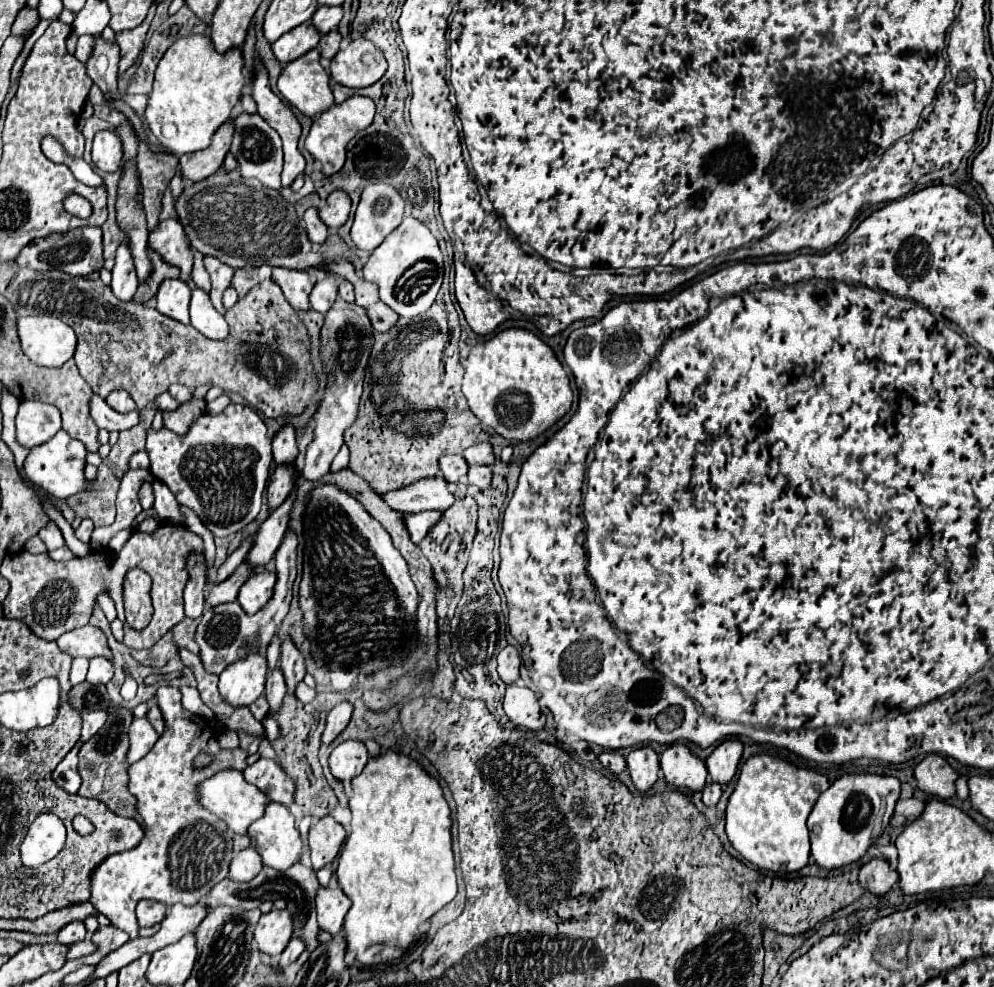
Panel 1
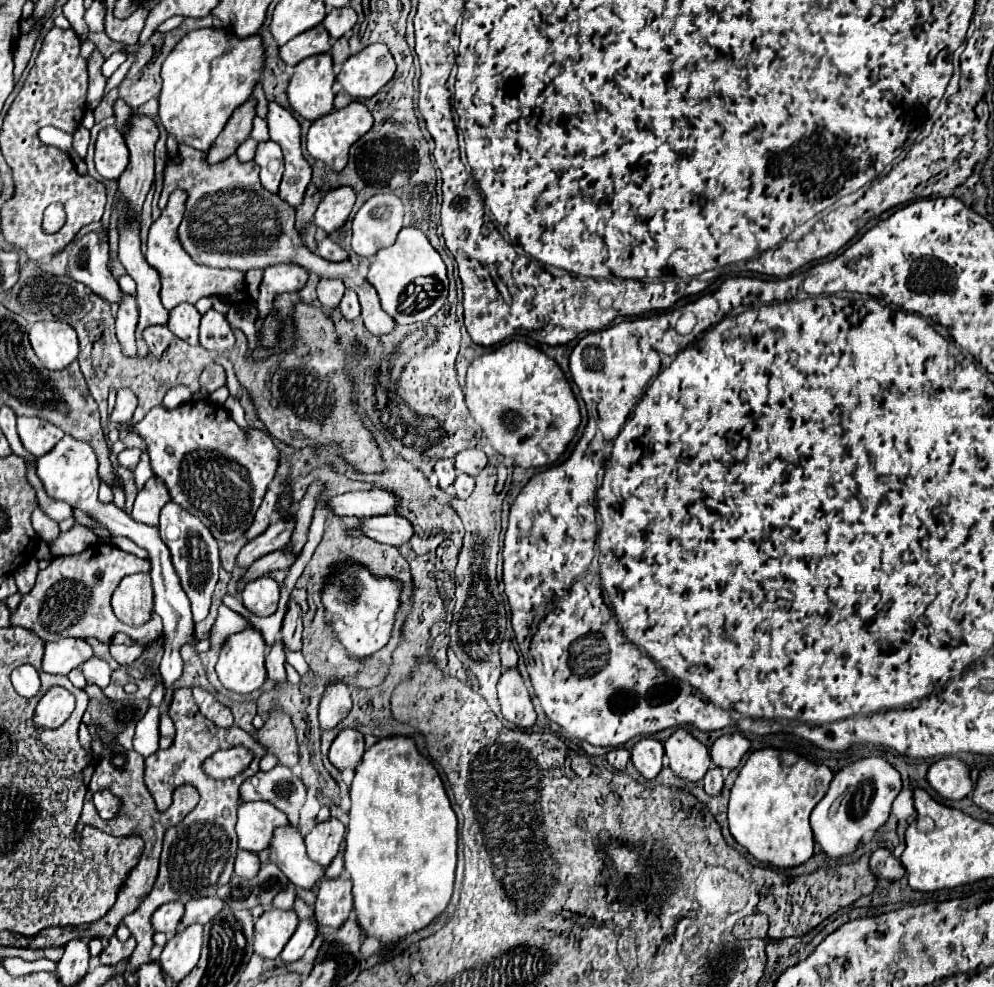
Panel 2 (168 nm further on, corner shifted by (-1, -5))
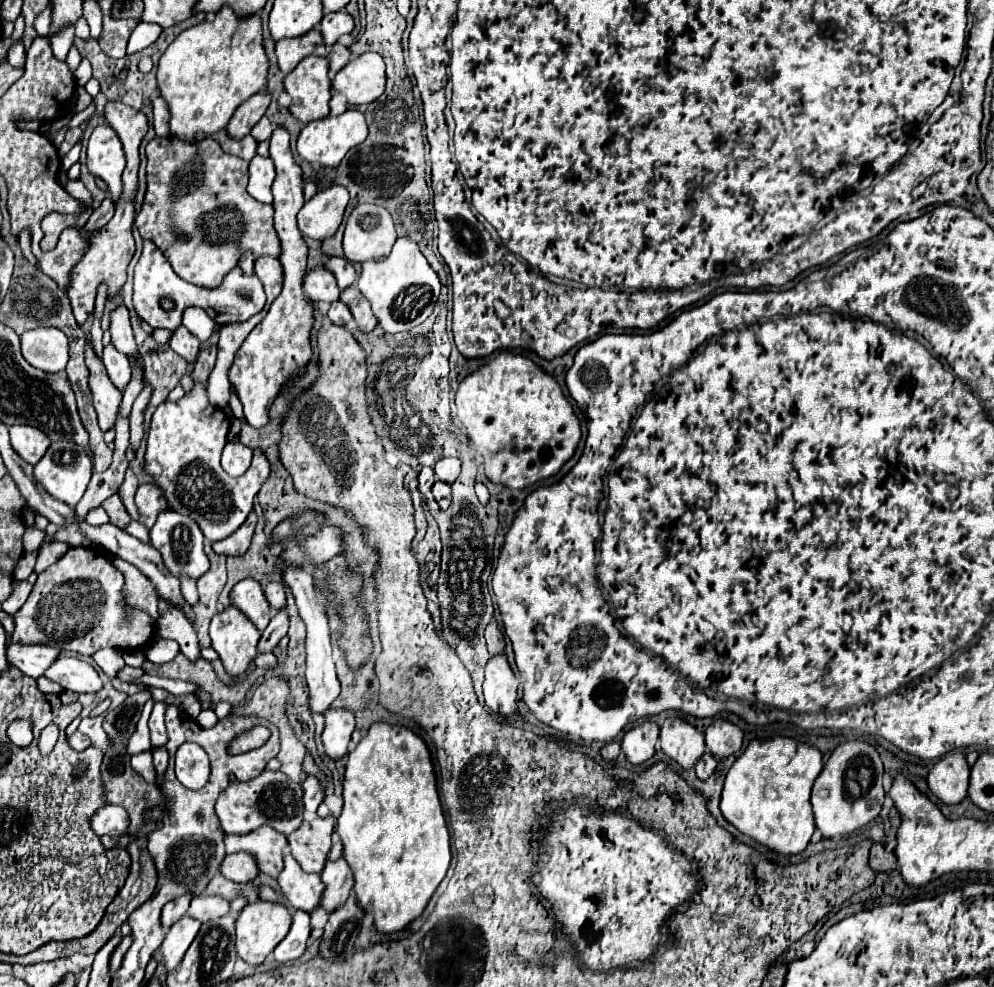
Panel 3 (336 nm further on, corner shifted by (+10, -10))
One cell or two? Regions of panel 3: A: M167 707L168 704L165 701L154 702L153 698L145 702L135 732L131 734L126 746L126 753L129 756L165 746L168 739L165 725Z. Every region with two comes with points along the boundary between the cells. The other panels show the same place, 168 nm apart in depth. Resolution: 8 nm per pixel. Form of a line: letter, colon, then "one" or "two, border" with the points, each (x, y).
A: two, border (154, 702), (147, 719), (152, 747)

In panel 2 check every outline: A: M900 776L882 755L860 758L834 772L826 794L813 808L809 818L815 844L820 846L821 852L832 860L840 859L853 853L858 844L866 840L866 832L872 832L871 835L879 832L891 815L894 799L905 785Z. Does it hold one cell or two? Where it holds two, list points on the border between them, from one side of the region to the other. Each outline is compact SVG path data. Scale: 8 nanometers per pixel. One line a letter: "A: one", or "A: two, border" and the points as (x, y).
A: one

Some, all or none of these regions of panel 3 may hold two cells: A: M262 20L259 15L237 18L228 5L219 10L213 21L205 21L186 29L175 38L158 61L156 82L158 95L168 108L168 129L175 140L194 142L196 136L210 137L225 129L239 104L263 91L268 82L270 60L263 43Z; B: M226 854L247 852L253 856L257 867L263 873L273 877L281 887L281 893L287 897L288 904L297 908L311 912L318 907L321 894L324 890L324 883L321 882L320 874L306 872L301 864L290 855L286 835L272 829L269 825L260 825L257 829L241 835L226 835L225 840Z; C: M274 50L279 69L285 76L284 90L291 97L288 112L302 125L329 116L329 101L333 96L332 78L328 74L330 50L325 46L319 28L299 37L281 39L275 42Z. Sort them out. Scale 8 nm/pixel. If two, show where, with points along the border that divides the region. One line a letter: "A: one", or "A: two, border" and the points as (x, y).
A: one
B: two, border (288, 850), (282, 856), (283, 864), (276, 876), (277, 879)
C: two, border (327, 58), (311, 54), (304, 57), (284, 75)

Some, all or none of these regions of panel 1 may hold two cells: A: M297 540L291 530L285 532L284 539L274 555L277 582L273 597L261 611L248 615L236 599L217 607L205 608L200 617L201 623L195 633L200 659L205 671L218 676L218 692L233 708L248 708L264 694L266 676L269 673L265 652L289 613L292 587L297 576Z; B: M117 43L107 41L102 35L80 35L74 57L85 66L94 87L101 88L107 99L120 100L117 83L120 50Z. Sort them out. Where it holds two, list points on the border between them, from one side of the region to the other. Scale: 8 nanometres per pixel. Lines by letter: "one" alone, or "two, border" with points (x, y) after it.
A: two, border (264, 655), (261, 653), (247, 654), (232, 662), (218, 676)
B: two, border (94, 36), (92, 50), (84, 64)

